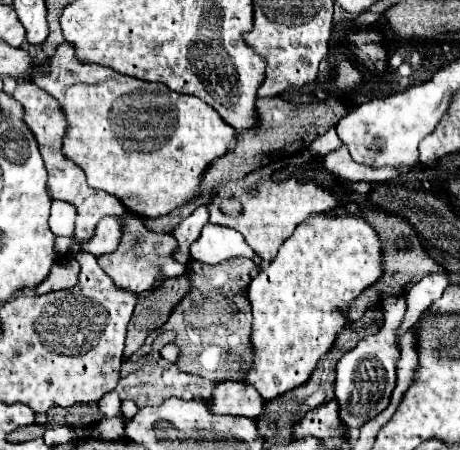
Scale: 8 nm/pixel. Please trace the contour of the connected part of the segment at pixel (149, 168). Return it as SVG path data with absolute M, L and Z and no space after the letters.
M71 43L55 47L55 55L43 59L31 77L33 83L53 95L67 113L69 127L63 137L65 157L81 165L91 187L121 197L123 205L139 217L167 215L177 205L195 197L201 173L215 157L231 151L231 141L235 141L235 129L199 97L175 93L161 83L141 81L117 73L111 67L81 63L73 55Z

